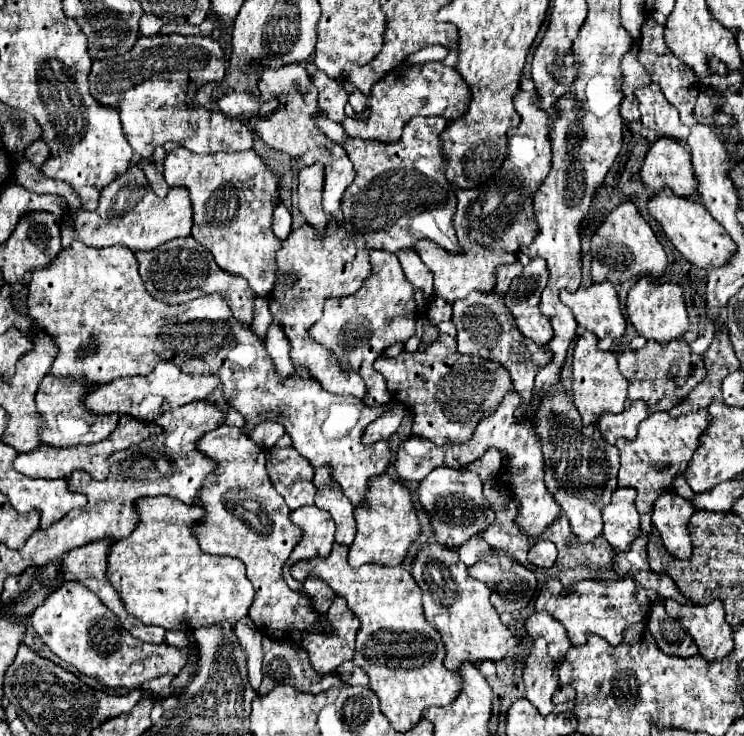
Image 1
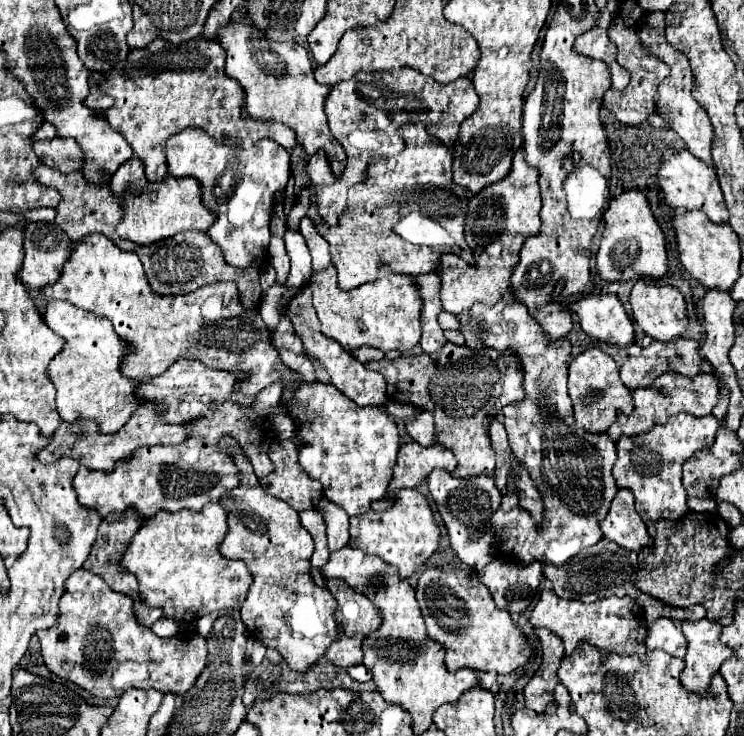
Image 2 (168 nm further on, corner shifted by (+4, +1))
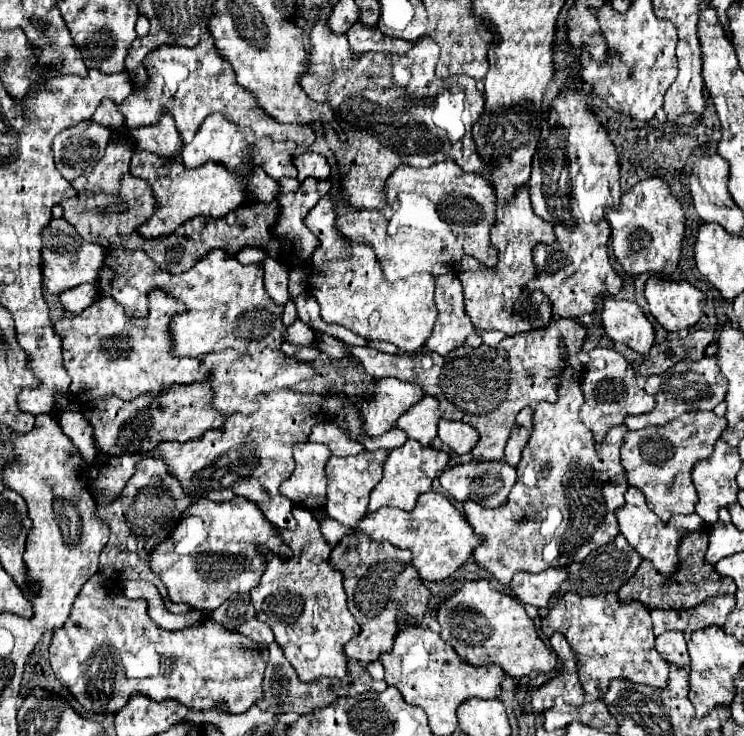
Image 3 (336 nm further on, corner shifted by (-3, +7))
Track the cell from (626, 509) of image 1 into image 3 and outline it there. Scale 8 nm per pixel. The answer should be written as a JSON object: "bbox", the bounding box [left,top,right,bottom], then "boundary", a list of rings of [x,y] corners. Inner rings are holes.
{"bbox":[616,487,704,577],"boundary":[[[630,487],[628,493],[626,493],[626,503],[624,507],[620,507],[616,511],[616,519],[618,519],[618,525],[620,525],[620,533],[626,537],[626,541],[648,561],[652,561],[652,565],[658,569],[658,573],[662,573],[664,577],[670,577],[670,573],[674,571],[676,563],[678,563],[678,557],[676,557],[676,547],[678,547],[678,537],[682,535],[684,529],[688,531],[698,531],[702,529],[704,521],[692,513],[692,515],[678,515],[676,519],[670,519],[668,523],[662,523],[654,511],[648,509],[644,497],[642,497],[642,491],[636,489],[636,487]]]}

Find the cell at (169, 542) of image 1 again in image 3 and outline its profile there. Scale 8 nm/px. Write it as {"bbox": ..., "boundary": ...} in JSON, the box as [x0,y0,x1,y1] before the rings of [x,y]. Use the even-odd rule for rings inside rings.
{"bbox":[148,497,290,611],"boundary":[[[242,497],[222,503],[202,499],[194,501],[172,533],[152,549],[148,563],[166,585],[172,603],[186,603],[200,611],[212,611],[232,593],[248,593],[260,583],[266,559],[256,551],[256,543],[262,543],[280,557],[290,555],[278,529],[266,521],[252,501]]]}

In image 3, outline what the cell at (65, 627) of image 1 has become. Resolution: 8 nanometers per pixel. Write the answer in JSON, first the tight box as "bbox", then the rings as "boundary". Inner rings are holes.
{"bbox":[50,573,268,713],"boundary":[[[98,573],[84,583],[68,621],[64,627],[52,631],[50,643],[50,665],[54,675],[64,687],[70,689],[74,697],[78,697],[86,709],[102,713],[120,711],[134,693],[148,695],[156,701],[170,697],[196,711],[216,709],[220,701],[226,701],[230,713],[244,713],[250,705],[254,705],[254,701],[258,701],[258,697],[262,697],[260,683],[264,677],[266,661],[268,645],[256,643],[240,633],[226,631],[222,625],[210,619],[180,631],[160,629],[148,617],[144,599],[128,599],[120,583],[108,581]]]}

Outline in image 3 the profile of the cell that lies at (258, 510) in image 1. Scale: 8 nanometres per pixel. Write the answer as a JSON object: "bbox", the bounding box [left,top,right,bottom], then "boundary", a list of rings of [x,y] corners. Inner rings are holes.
{"bbox":[250,505,358,681],"boundary":[[[294,505],[292,509],[298,525],[296,529],[278,529],[282,541],[292,549],[292,557],[280,557],[258,545],[266,557],[266,571],[258,587],[250,591],[256,617],[266,623],[282,647],[284,657],[296,669],[300,681],[314,681],[322,677],[346,675],[344,643],[358,635],[358,623],[346,607],[346,593],[342,589],[342,573],[330,569],[330,547],[318,533],[318,521],[308,509]]]}

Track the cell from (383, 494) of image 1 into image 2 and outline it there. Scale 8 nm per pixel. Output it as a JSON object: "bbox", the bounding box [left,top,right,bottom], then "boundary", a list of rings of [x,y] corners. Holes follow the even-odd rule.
{"bbox":[349,489,441,579],"boundary":[[[401,489],[397,503],[387,511],[367,511],[351,517],[349,545],[381,557],[385,563],[397,567],[401,579],[409,579],[439,547],[441,531],[433,519],[429,501],[417,489]]]}

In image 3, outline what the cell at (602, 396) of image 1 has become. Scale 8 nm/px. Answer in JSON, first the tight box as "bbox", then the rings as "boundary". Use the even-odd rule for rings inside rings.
{"bbox":[580,349,654,445],"boundary":[[[602,349],[590,351],[590,363],[584,367],[584,375],[582,375],[582,393],[586,401],[580,409],[580,419],[594,433],[594,439],[598,441],[598,445],[604,439],[606,431],[614,425],[622,425],[628,415],[648,413],[654,409],[654,397],[638,387],[632,365],[622,355],[618,353],[614,355]],[[612,377],[618,381],[612,381]]]}

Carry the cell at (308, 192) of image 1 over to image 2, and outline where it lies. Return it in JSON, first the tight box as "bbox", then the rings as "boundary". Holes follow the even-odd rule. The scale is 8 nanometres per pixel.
{"bbox":[307,69,479,225],"boundary":[[[399,69],[399,71],[373,71],[373,73],[359,73],[349,81],[337,83],[335,87],[331,87],[327,99],[325,99],[325,115],[329,119],[329,129],[335,135],[335,139],[339,139],[339,143],[343,145],[345,153],[347,153],[347,165],[343,169],[343,174],[339,177],[331,171],[331,165],[327,163],[327,157],[323,155],[323,151],[317,151],[309,163],[307,163],[307,173],[311,177],[311,185],[315,191],[322,192],[323,195],[317,195],[317,211],[321,215],[321,219],[327,225],[335,225],[341,217],[341,213],[347,207],[347,191],[349,187],[363,183],[363,179],[367,177],[367,167],[371,165],[371,159],[379,159],[379,157],[391,157],[397,155],[399,151],[403,151],[405,143],[403,137],[399,135],[399,127],[401,123],[425,123],[427,127],[431,127],[431,133],[441,141],[447,143],[447,147],[453,147],[449,141],[457,141],[457,133],[459,133],[459,125],[475,113],[479,105],[479,97],[473,89],[473,83],[467,77],[459,77],[455,83],[449,85],[439,85],[437,81],[433,81],[431,77],[425,77],[421,71],[417,69]]]}

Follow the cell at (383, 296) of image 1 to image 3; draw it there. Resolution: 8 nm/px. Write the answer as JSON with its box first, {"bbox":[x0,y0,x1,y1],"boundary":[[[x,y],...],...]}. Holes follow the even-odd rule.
{"bbox":[304,197,436,353],"boundary":[[[322,197],[306,215],[304,225],[318,237],[320,245],[312,257],[310,289],[320,305],[322,319],[336,323],[368,341],[386,341],[404,353],[420,351],[436,321],[434,277],[416,273],[394,283],[386,281],[370,245],[350,245],[334,227],[336,211],[332,197]]]}

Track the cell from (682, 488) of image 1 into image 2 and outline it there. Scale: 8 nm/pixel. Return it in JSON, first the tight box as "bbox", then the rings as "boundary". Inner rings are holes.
{"bbox":[687,499,717,513],"boundary":[[[689,499],[687,505],[689,505],[689,509],[695,511],[695,513],[711,513],[711,511],[717,509],[715,499],[709,499],[709,501],[703,501],[703,499]]]}

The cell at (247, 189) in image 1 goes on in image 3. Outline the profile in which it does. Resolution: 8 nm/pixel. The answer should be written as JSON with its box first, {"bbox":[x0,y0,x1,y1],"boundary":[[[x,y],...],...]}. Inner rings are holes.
{"bbox":[180,113,296,181],"boundary":[[[212,113],[202,121],[202,125],[196,131],[196,137],[190,141],[190,145],[184,145],[180,151],[180,159],[186,169],[194,169],[208,161],[224,165],[230,173],[238,177],[248,177],[248,173],[254,171],[254,167],[262,167],[264,171],[272,171],[272,177],[278,181],[280,177],[296,177],[296,165],[294,165],[294,141],[272,141],[272,139],[258,139],[252,131],[240,129],[220,113]]]}

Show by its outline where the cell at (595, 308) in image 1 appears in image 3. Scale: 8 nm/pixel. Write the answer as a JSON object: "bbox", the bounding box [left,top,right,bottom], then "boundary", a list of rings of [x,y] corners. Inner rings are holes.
{"bbox":[602,299,654,355],"boundary":[[[604,299],[602,325],[614,343],[624,343],[646,355],[654,345],[654,327],[634,301]]]}

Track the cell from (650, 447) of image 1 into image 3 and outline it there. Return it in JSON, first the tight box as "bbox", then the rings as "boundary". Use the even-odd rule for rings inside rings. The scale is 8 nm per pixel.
{"bbox":[622,411,726,521],"boundary":[[[712,411],[684,413],[674,421],[660,427],[644,427],[640,431],[628,431],[622,441],[622,467],[628,483],[638,487],[648,507],[662,519],[668,521],[672,515],[694,513],[696,489],[690,479],[690,471],[696,461],[710,457],[716,439],[726,429],[726,419]]]}

